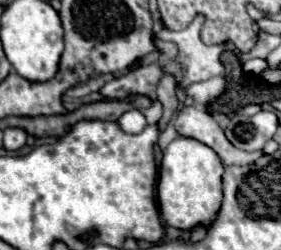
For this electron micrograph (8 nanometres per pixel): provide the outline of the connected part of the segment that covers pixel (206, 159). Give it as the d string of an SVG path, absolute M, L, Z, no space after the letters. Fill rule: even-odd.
M187 136L175 138L165 150L159 166L159 180L157 180L157 202L161 220L169 226L179 230L191 230L201 222L209 222L217 216L221 206L223 190L221 190L221 174L223 164L219 156L205 148L199 140L189 140Z

